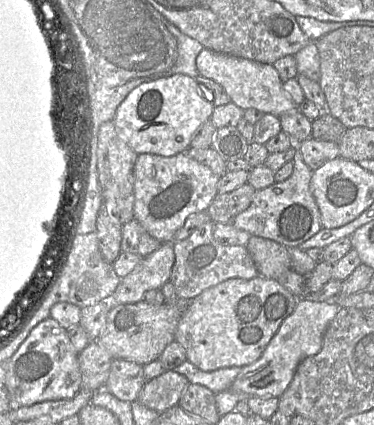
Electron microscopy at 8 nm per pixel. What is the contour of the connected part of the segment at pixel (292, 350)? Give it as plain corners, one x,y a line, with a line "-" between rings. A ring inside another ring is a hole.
299,299
295,310
283,321
261,357
256,362
242,367
227,391
249,397
279,398
291,383
299,363
321,350
324,333
340,309
341,307
333,302

